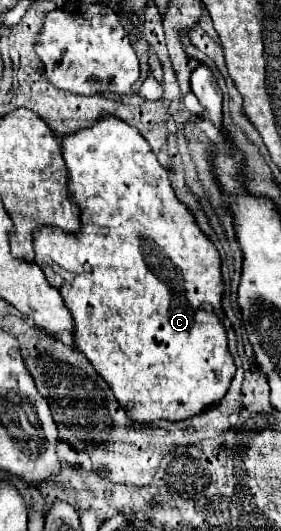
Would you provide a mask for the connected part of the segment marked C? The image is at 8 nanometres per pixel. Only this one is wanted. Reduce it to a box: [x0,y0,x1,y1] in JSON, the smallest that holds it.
[35,117,235,423]

